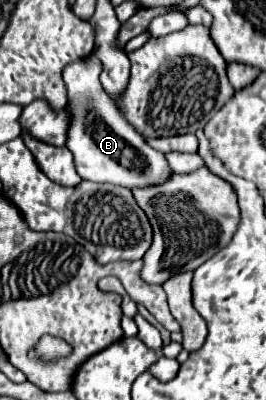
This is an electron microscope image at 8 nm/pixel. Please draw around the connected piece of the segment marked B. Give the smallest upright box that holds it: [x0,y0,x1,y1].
[63,55,173,187]

